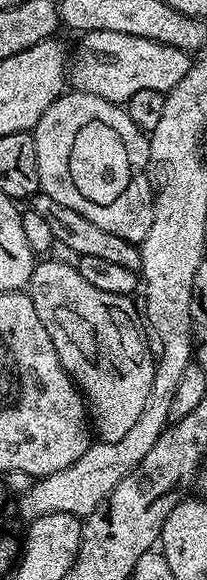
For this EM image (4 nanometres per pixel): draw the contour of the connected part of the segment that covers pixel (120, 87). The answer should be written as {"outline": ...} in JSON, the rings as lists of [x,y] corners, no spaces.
{"outline":[[[94,31],[79,38],[81,49],[76,53],[76,62],[70,65],[70,81],[77,90],[101,96],[102,99],[117,103],[127,103],[134,91],[158,91],[167,94],[186,75],[190,57],[185,50],[175,49],[150,39],[134,35],[118,35],[118,31]]]}

